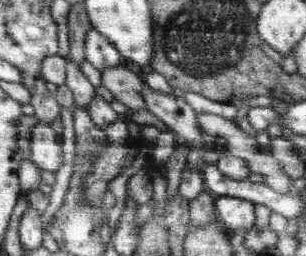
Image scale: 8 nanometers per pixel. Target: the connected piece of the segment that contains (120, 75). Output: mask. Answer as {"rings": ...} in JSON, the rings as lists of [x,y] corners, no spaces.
{"rings":[[[118,63],[101,73],[101,85],[114,95],[115,100],[133,112],[146,108],[142,77],[135,68],[126,63]]]}

